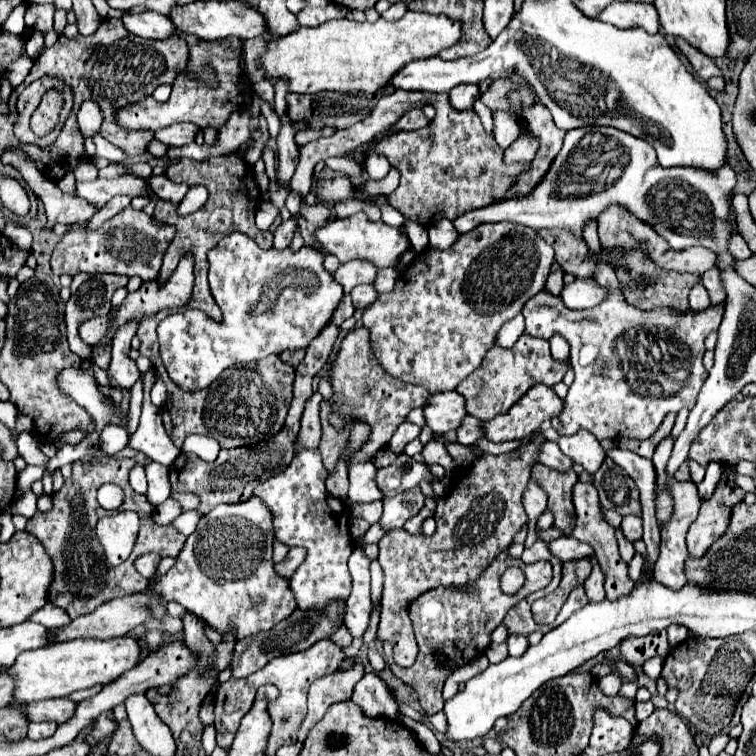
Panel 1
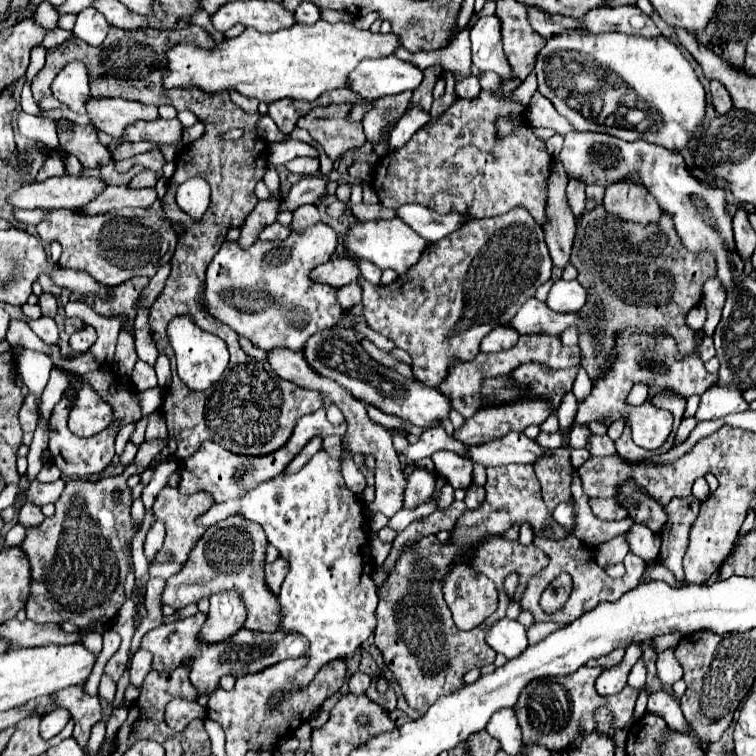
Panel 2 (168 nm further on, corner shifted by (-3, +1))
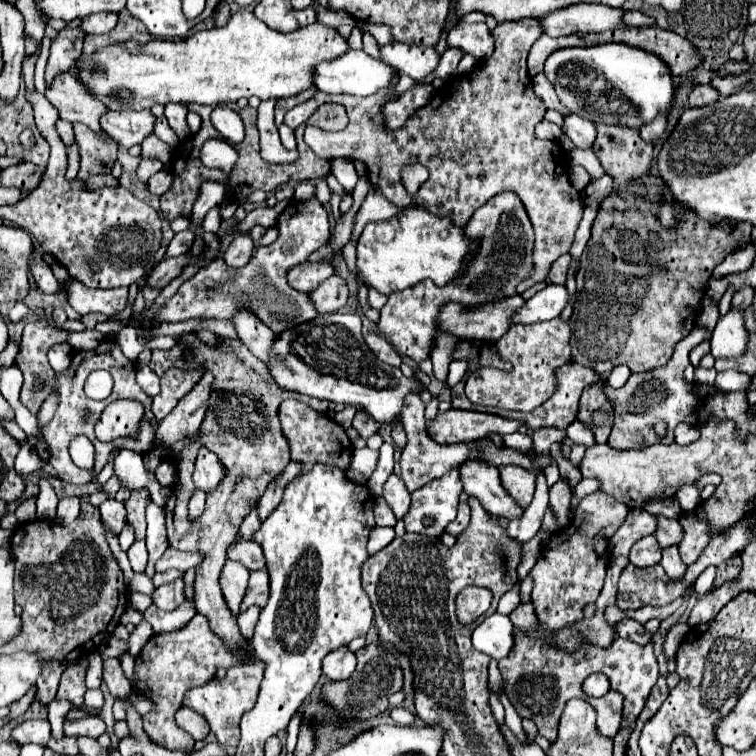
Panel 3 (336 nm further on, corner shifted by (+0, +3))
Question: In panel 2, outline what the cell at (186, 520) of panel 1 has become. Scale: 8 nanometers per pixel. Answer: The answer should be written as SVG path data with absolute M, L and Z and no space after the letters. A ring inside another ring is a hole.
M320 450L302 470L294 474L282 472L274 480L266 480L252 488L242 500L230 500L224 504L214 504L210 510L206 510L202 516L196 518L196 524L200 528L208 528L216 524L218 520L224 520L226 516L232 516L234 512L246 516L248 520L254 520L262 524L268 542L278 548L280 556L290 562L290 572L282 584L280 590L280 604L282 604L282 626L284 632L300 632L310 640L310 664L298 672L294 684L306 686L312 680L314 670L318 670L322 664L326 664L332 658L346 658L350 656L360 644L374 632L376 626L376 604L378 604L378 592L370 578L372 574L372 558L370 558L370 546L366 540L366 508L364 502L352 494L344 478L340 474L338 460L332 460L324 450Z

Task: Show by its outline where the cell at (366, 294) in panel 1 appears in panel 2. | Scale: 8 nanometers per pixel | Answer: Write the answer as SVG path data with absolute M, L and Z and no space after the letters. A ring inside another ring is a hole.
M354 282L354 284L348 284L348 286L340 288L338 290L338 302L346 310L350 310L356 304L360 304L362 302L362 286L358 282Z

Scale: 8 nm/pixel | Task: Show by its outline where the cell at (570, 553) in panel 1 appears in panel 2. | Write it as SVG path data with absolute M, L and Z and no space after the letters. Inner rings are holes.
M632 524L626 532L626 542L630 546L630 552L640 556L642 560L654 560L660 550L660 540L656 540L656 534L646 528L644 524Z

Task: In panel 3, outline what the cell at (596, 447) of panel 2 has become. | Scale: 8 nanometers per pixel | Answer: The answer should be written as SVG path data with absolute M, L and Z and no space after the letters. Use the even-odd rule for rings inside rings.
M575 420L569 424L567 428L567 436L575 442L575 444L585 444L585 446L593 446L595 438L591 434L591 430L587 430L587 426L583 426L583 422Z

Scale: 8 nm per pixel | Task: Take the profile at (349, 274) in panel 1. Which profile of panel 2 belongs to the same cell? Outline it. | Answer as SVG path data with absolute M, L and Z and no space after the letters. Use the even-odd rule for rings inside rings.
M338 258L338 260L330 260L322 266L318 266L312 272L314 280L322 282L322 284L330 284L334 288L342 288L350 282L356 282L360 278L360 264L356 260L350 258Z

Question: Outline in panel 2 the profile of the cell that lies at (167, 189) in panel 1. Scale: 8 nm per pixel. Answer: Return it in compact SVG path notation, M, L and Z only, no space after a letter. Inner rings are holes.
M154 150L154 152L148 152L148 154L140 154L140 164L152 172L158 174L158 178L162 178L162 166L164 166L164 156L160 150Z

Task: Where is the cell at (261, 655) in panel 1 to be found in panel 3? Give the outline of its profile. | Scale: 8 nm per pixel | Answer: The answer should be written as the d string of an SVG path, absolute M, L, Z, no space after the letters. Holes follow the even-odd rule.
M195 614L183 630L175 630L171 634L155 634L151 642L145 644L141 654L135 660L135 674L131 678L131 686L135 692L155 704L153 712L143 716L143 730L147 736L161 746L169 750L195 750L195 740L181 730L175 724L175 712L181 708L183 694L191 686L203 686L203 682L209 682L215 676L217 668L231 668L239 662L215 634L211 634L211 628L207 626L207 618L201 614Z

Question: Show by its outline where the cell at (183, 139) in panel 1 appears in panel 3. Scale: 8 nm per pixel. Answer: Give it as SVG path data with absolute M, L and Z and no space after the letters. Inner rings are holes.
M151 110L105 112L99 118L99 124L101 124L101 130L105 130L117 144L131 148L135 144L141 144L143 138L147 138L153 132L155 116L151 114Z

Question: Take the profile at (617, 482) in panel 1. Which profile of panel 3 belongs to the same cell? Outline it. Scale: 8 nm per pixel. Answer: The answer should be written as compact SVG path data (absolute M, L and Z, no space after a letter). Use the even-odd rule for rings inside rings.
M657 516L657 518L659 518L659 530L655 532L655 538L659 540L661 548L677 546L683 540L683 528L679 520L669 520L665 516Z

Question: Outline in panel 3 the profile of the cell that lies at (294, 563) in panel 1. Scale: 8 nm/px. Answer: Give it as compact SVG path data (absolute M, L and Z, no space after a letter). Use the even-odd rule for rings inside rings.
M255 570L255 572L251 572L247 594L245 594L245 598L243 598L241 606L239 606L239 612L245 612L249 606L263 608L267 604L267 594L269 594L267 570Z

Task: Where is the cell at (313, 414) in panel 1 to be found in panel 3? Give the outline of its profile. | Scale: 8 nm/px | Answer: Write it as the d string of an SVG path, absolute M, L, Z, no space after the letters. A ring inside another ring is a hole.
M289 462L287 468L271 482L271 486L267 486L263 498L259 500L259 506L257 506L257 514L259 514L259 520L263 522L279 504L281 504L281 498L283 498L283 492L285 492L285 486L291 482L291 478L299 476L299 464L297 462Z

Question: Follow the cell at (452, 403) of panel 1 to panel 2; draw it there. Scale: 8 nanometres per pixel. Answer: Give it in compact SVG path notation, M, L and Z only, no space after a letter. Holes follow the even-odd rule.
M336 326L336 328L330 328L330 332L314 334L306 344L304 356L318 374L338 382L348 392L352 392L358 400L374 404L376 408L380 408L386 414L400 416L414 426L422 426L422 428L436 426L444 418L448 418L452 410L450 398L444 396L438 388L424 386L418 380L410 382L404 376L400 376L398 372L382 368L380 364L370 360L370 356L366 356L366 352L362 350L360 340L352 328Z

